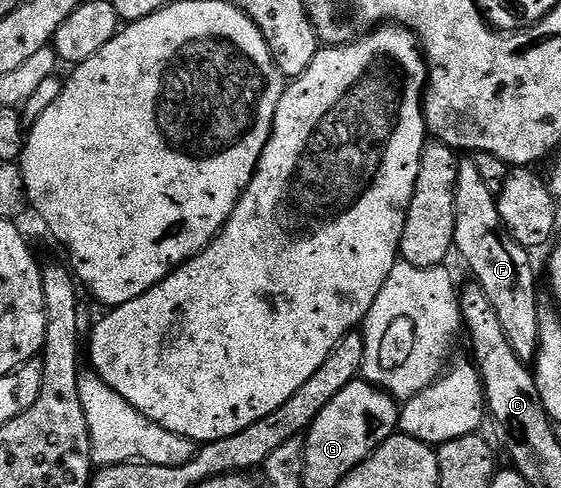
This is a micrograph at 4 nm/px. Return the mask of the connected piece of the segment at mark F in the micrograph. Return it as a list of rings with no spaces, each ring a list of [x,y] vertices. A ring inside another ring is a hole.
[[[472,158],[459,159],[456,170],[456,230],[454,231],[454,252],[462,255],[464,263],[470,267],[473,279],[488,294],[488,302],[492,302],[492,310],[496,310],[496,318],[500,318],[500,326],[504,329],[504,338],[508,338],[508,346],[512,346],[512,354],[523,362],[533,361],[538,355],[538,339],[540,338],[540,314],[543,309],[538,305],[538,276],[534,273],[534,264],[530,261],[531,253],[521,248],[508,234],[504,222],[500,218],[498,197],[488,190]]]

